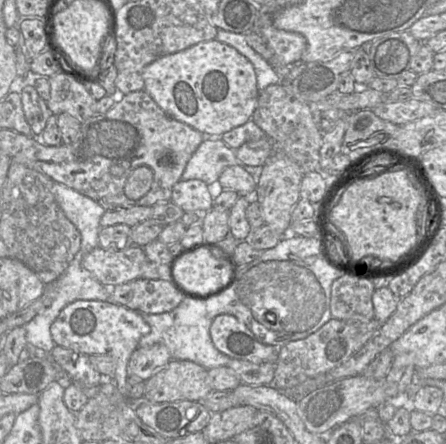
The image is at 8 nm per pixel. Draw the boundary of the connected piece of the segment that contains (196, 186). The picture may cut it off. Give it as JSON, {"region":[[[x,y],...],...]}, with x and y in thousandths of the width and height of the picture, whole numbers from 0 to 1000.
{"region":[[[404,405],[383,435],[383,455],[413,477],[464,477],[478,466],[466,417],[453,405]]]}

